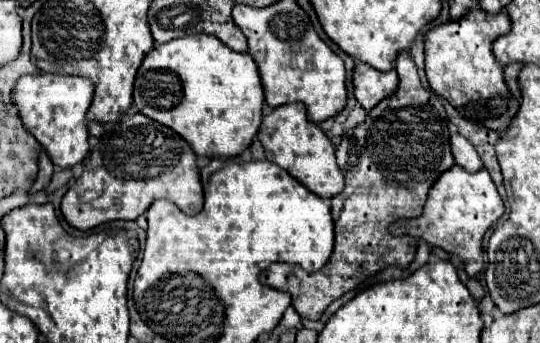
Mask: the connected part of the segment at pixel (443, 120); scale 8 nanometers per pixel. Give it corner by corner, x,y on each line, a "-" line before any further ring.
400,52
396,58
396,72
400,78
398,90
376,104
368,114
366,122
346,130
342,136
342,144
336,150
338,166
346,178
344,190
332,198
332,216
336,226
336,244
330,260
322,266
322,270
306,274
300,266
294,264
270,264
264,272
260,272
260,282
272,286
276,290
290,292
292,306
302,318
318,320
322,312
342,294
356,288
368,276
378,274
388,266
408,268
416,254
417,241
405,234
399,237
388,232
388,226
404,216
420,216
424,202
428,198
428,190
438,180
442,172
454,166
454,156
450,152
450,132
448,132
448,116
436,94
426,90
420,84
416,64
408,52

